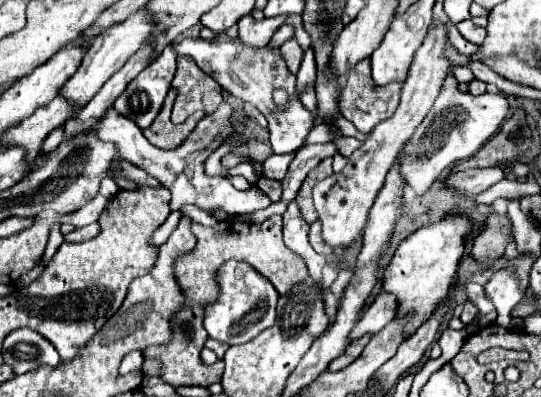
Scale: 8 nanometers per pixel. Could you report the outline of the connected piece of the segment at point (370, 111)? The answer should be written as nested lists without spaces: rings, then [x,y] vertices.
[[[361,60],[351,72],[347,74],[347,82],[339,94],[339,112],[351,120],[359,132],[367,134],[371,132],[379,122],[387,120],[393,116],[395,108],[399,106],[399,96],[401,96],[401,84],[391,82],[387,86],[377,86],[371,78],[371,60]]]

